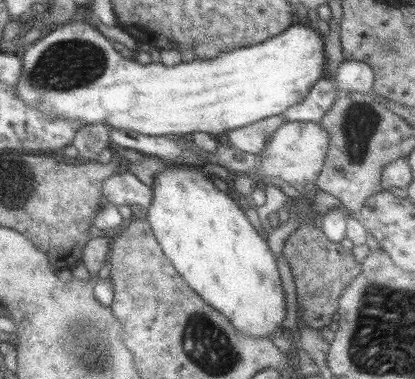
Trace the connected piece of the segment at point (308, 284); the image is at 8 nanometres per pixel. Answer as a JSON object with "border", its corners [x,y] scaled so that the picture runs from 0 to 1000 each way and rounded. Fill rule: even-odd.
{"border":[[[749,583],[708,607],[687,633],[682,649],[682,678],[696,691],[701,718],[713,749],[718,826],[725,821],[720,850],[761,868],[805,844],[805,826],[817,818],[817,792],[827,765],[851,741],[851,734],[867,723],[872,691],[858,691],[846,660],[829,657],[819,641],[800,639],[769,599],[769,591]]]}

